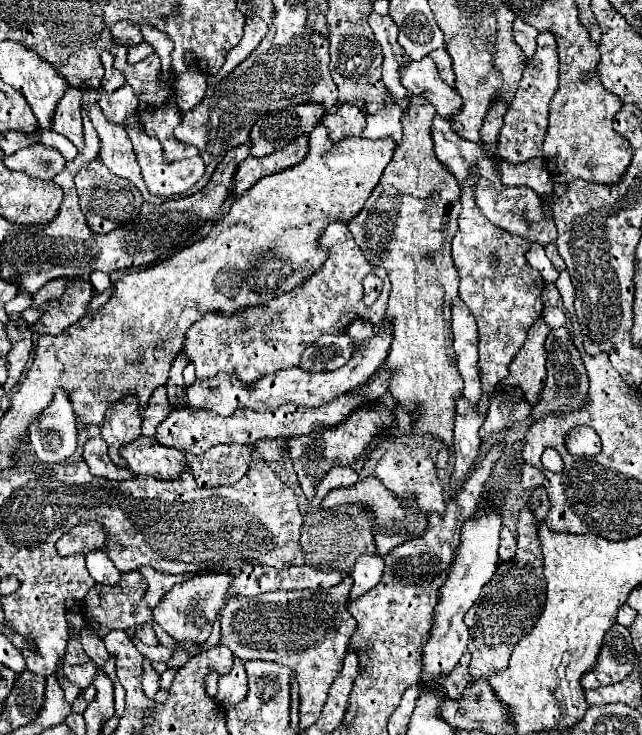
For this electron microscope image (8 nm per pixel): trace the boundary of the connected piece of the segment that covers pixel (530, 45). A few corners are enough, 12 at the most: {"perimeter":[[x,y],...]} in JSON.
{"perimeter":[[513,22],[513,38],[527,58],[535,56],[537,30]]}

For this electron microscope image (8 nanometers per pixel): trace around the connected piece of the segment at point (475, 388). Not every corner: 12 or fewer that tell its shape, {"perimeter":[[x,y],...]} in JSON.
{"perimeter":[[453,304],[453,348],[465,398],[477,408],[481,368],[469,308]]}

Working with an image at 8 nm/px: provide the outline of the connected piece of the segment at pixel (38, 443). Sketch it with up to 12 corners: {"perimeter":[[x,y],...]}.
{"perimeter":[[63,392],[29,430],[39,462],[61,464],[77,450]]}

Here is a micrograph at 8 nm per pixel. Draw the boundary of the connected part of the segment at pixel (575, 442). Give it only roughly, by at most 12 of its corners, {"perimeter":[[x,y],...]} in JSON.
{"perimeter":[[587,426],[569,432],[571,454],[593,456],[599,436]]}

